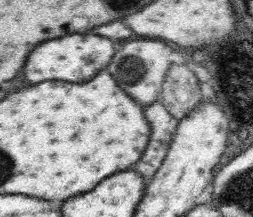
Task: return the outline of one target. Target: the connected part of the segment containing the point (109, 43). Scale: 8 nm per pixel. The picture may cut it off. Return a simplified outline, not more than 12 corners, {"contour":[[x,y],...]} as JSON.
{"contour":[[67,34],[31,51],[29,83],[89,81],[115,57],[114,40]]}

